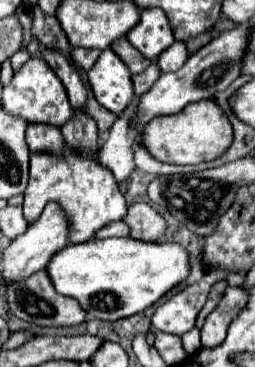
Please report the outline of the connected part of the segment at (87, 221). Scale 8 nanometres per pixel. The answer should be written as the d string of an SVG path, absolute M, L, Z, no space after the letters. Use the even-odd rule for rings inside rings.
M67 149L67 155L63 155L63 159L55 159L53 155L31 155L31 173L23 203L23 215L27 223L33 225L43 213L43 207L51 201L59 203L59 207L63 207L67 215L71 245L93 241L99 229L113 221L123 221L123 217L127 215L125 197L111 173L99 167L93 157L79 155L71 149Z

